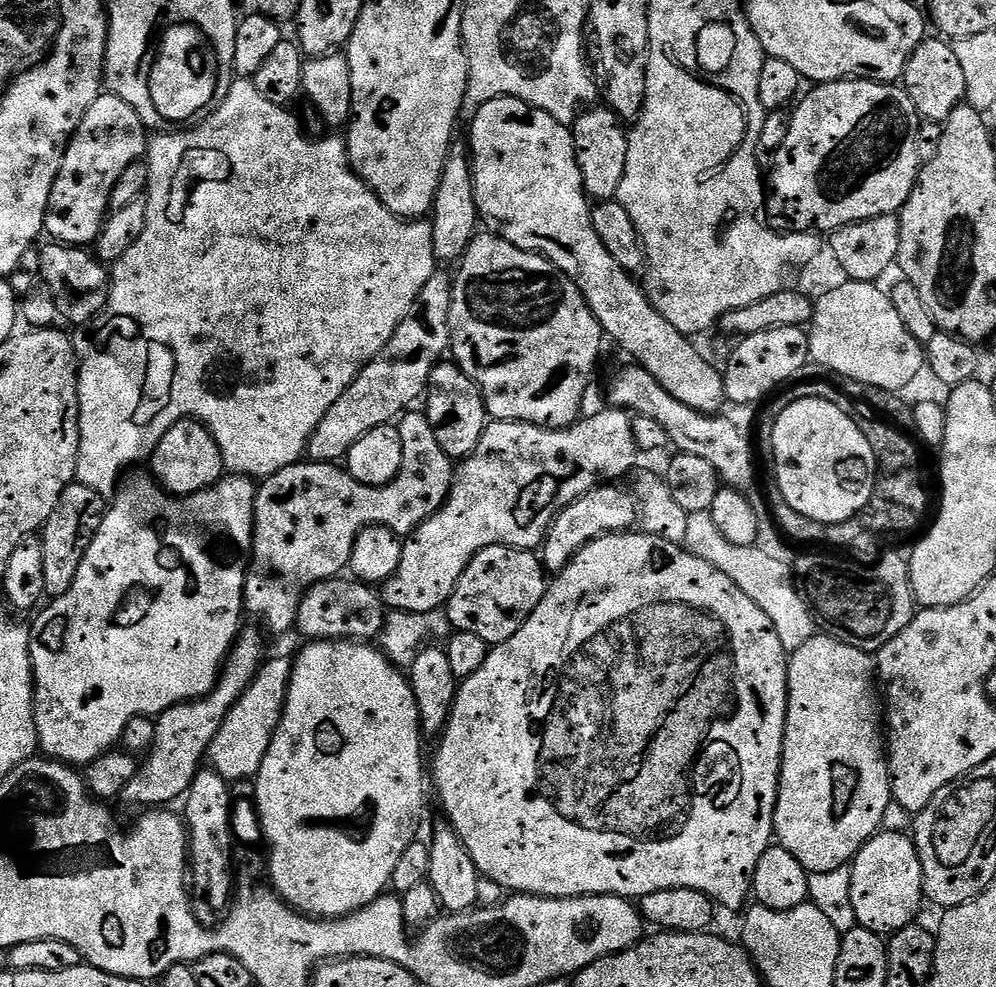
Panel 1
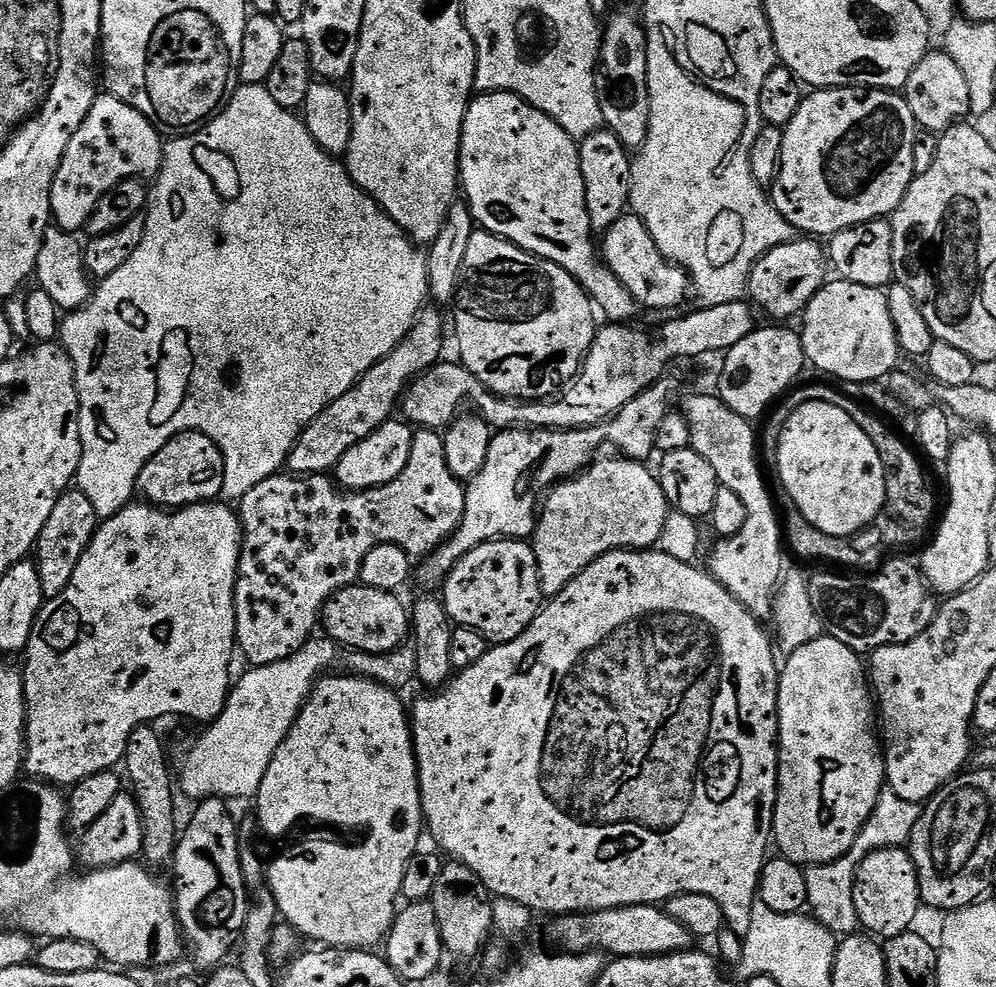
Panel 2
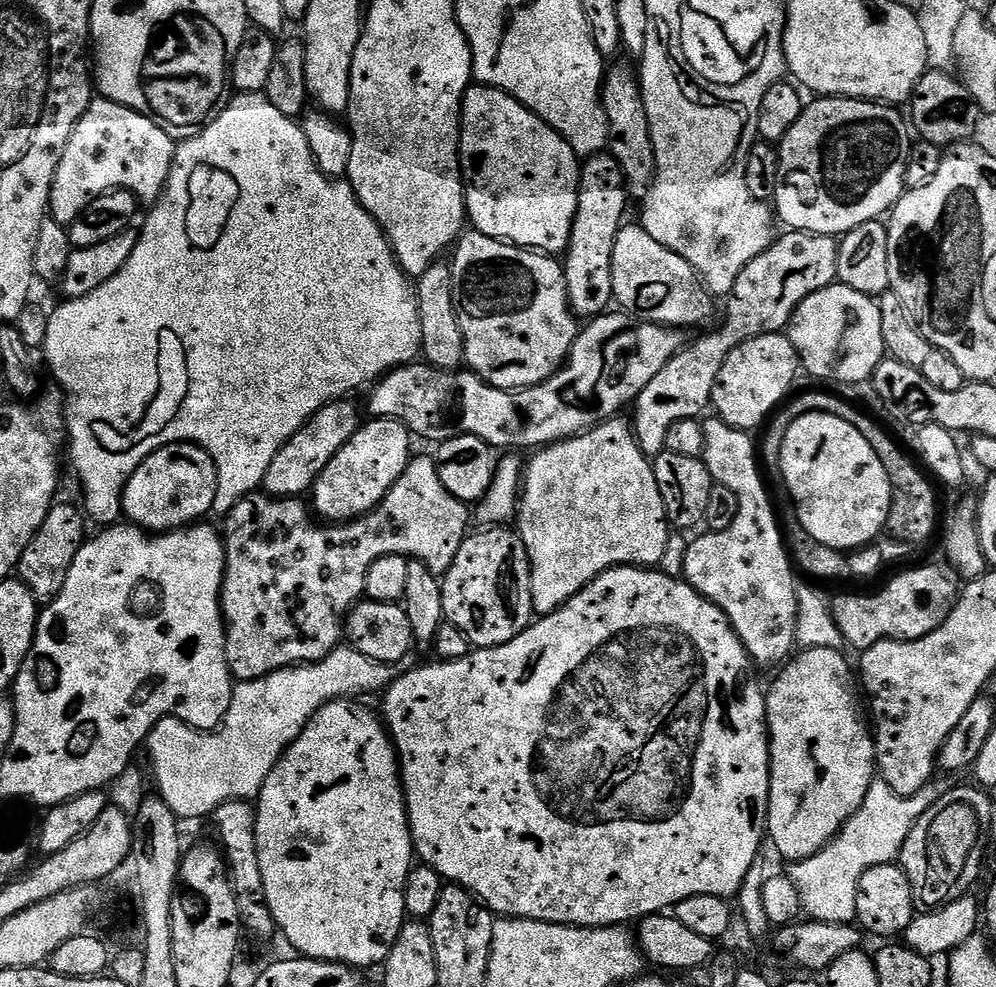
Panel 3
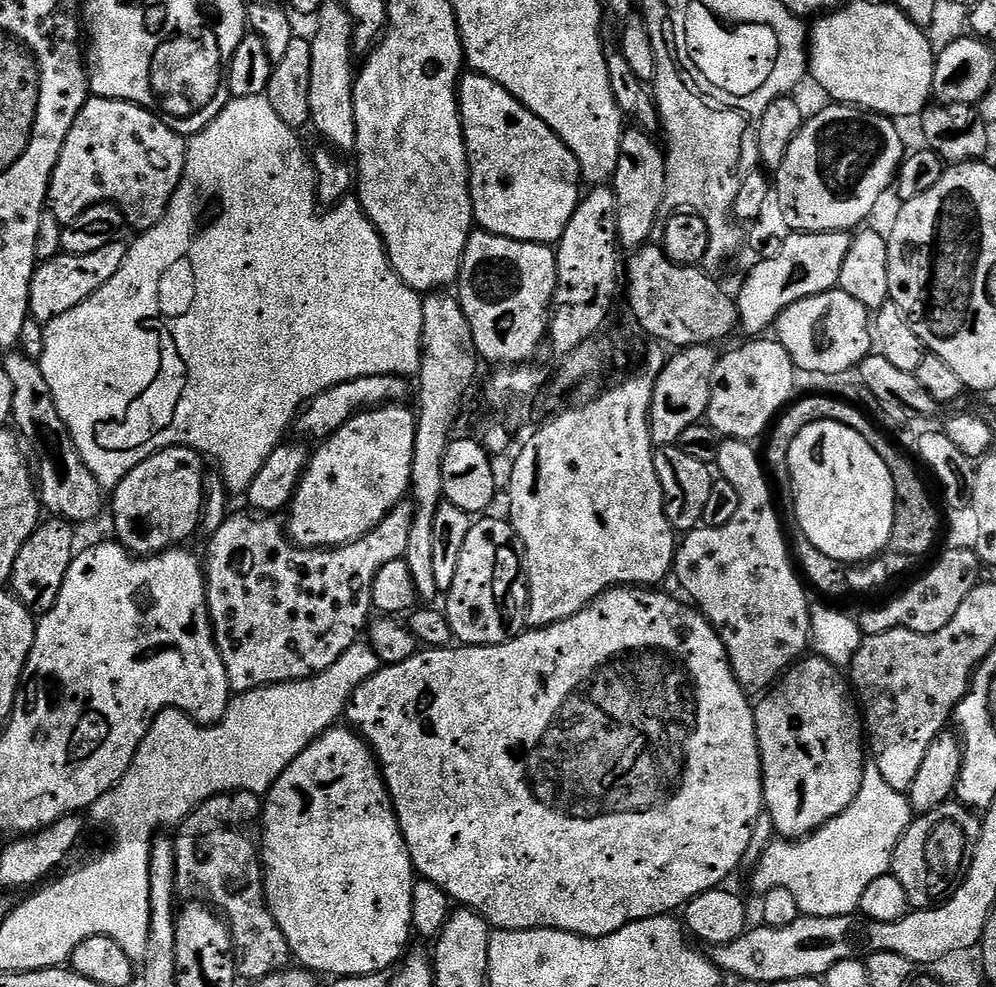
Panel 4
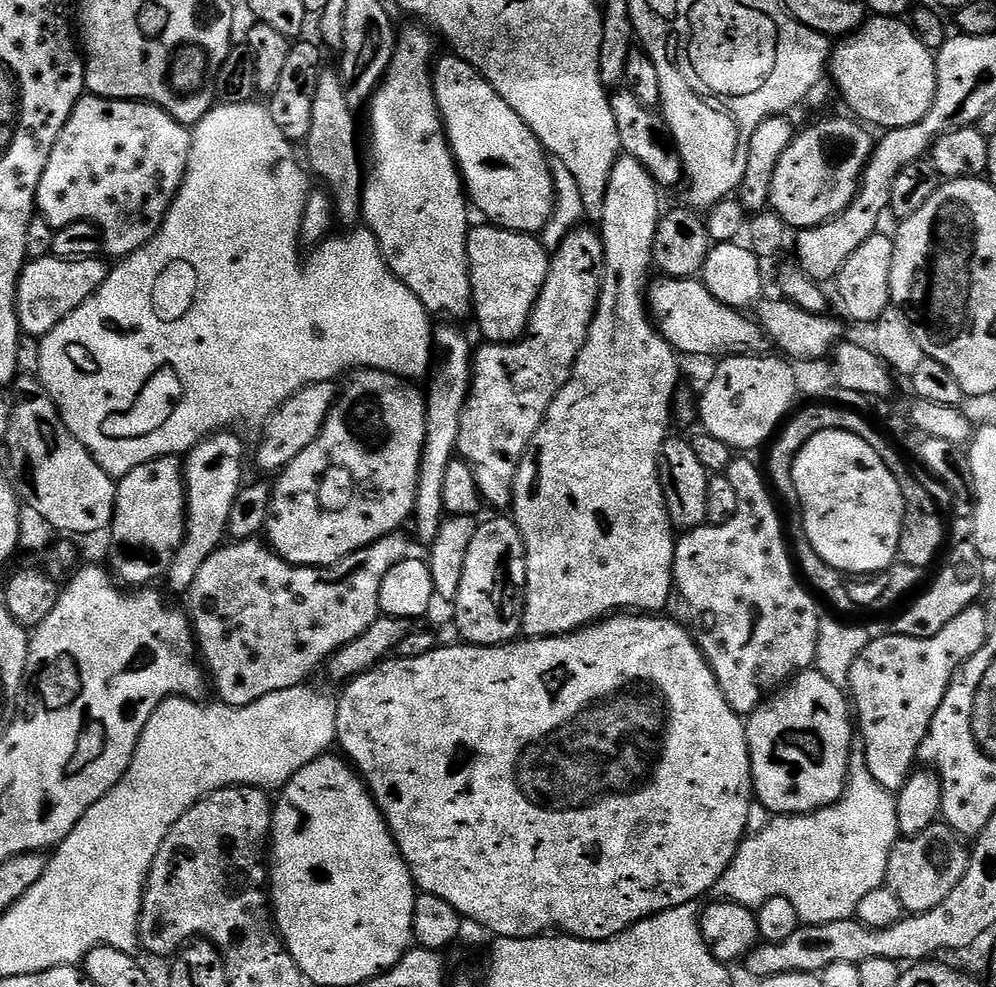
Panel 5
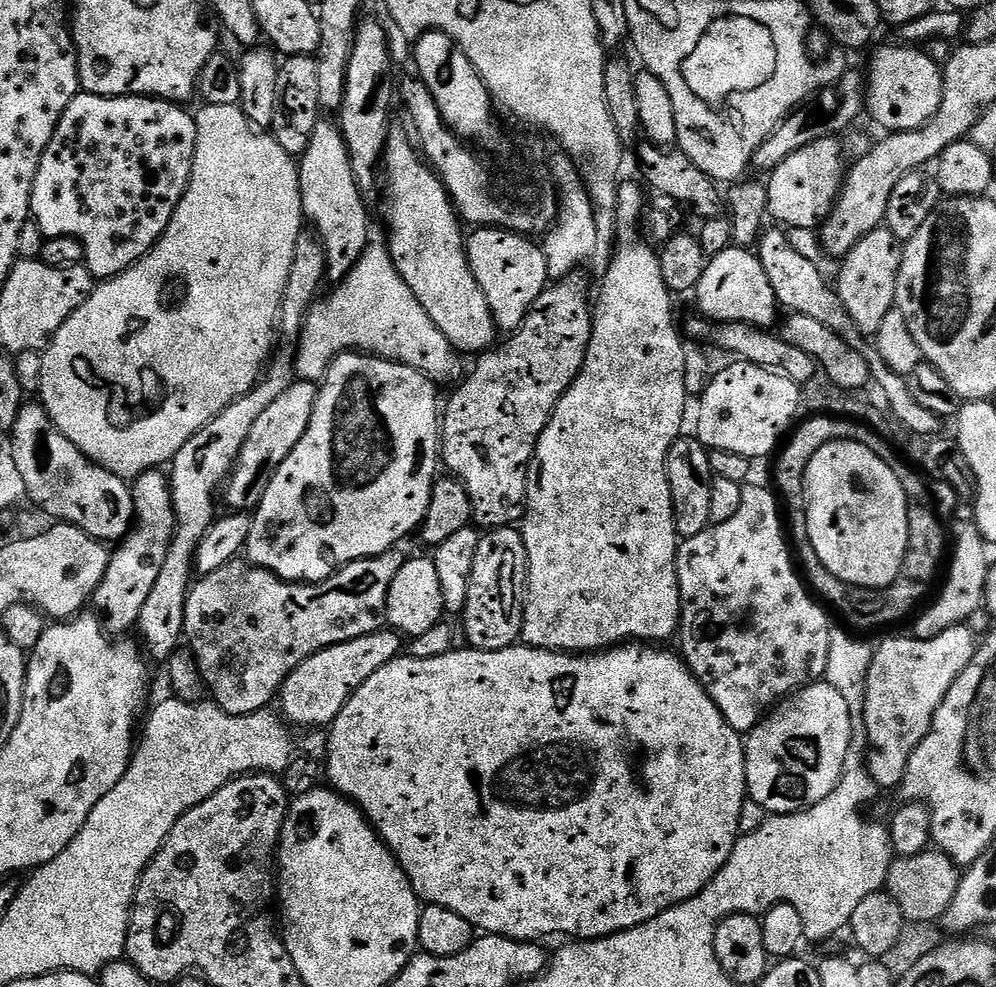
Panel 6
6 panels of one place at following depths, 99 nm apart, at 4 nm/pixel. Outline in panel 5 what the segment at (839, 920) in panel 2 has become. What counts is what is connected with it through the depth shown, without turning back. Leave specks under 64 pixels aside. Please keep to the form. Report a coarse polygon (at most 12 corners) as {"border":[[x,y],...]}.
{"border":[[853,735],[841,800],[740,843],[719,899],[801,925],[885,887],[896,798]]}

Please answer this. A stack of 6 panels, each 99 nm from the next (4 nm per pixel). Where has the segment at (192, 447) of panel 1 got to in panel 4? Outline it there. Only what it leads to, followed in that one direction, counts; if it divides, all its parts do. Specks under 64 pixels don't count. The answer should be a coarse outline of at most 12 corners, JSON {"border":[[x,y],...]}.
{"border":[[163,448],[111,493],[115,539],[133,556],[201,527],[205,457]]}

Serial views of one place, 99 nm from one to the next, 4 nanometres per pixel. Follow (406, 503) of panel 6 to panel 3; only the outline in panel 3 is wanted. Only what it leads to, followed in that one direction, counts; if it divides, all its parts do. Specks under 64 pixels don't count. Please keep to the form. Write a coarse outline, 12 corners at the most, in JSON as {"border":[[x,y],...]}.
{"border":[[396,420],[361,423],[312,485],[324,522],[375,512],[414,452]]}

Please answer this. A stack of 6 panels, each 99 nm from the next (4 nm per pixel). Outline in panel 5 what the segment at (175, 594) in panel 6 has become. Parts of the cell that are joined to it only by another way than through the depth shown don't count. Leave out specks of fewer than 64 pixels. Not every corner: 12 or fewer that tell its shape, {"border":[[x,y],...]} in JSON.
{"border":[[232,430],[183,457],[188,507],[182,546],[166,573],[191,591],[225,541],[244,479]]}

